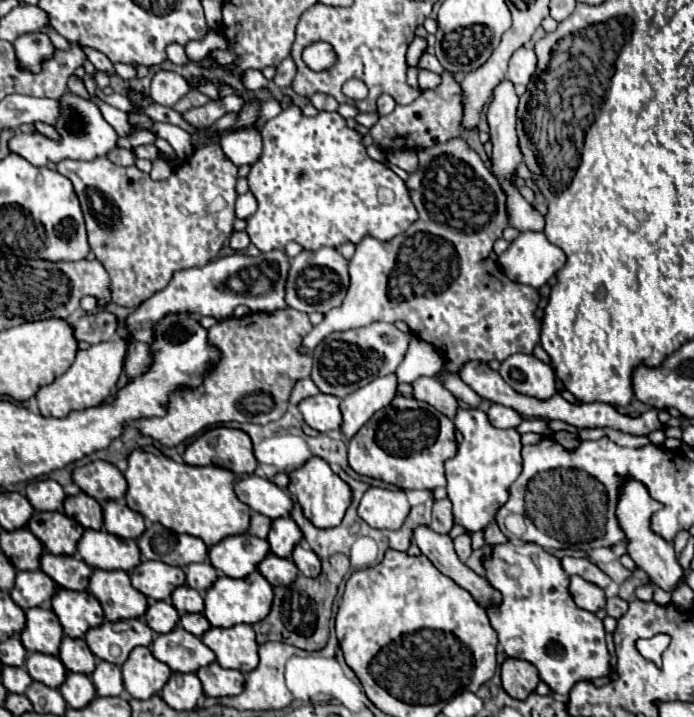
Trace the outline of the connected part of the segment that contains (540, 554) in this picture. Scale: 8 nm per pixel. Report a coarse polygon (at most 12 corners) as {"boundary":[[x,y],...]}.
{"boundary":[[541,546],[483,558],[507,656],[551,692],[609,668],[603,622]]}

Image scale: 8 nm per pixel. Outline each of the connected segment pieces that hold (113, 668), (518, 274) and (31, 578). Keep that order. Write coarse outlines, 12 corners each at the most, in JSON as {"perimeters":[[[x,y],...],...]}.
{"perimeters":[[[99,660],[91,680],[99,696],[121,696],[117,664]],[[527,230],[497,262],[509,280],[541,288],[565,266],[543,232]],[[17,572],[9,594],[29,610],[49,604],[57,586],[45,572]]]}

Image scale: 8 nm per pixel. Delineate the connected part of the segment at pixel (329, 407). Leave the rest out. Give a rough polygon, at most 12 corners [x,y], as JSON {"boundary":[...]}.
{"boundary":[[317,394],[301,400],[303,420],[329,432],[341,426],[339,398]]}

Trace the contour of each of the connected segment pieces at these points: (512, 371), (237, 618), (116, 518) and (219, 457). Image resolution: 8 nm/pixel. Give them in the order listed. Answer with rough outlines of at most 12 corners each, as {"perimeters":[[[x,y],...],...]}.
{"perimeters":[[[511,354],[499,374],[519,394],[551,398],[553,368]],[[259,570],[219,576],[205,590],[211,626],[257,624],[271,584]],[[123,500],[103,504],[103,528],[119,538],[139,538],[143,516]],[[217,426],[187,446],[191,466],[215,464],[235,476],[257,468],[251,438]]]}

